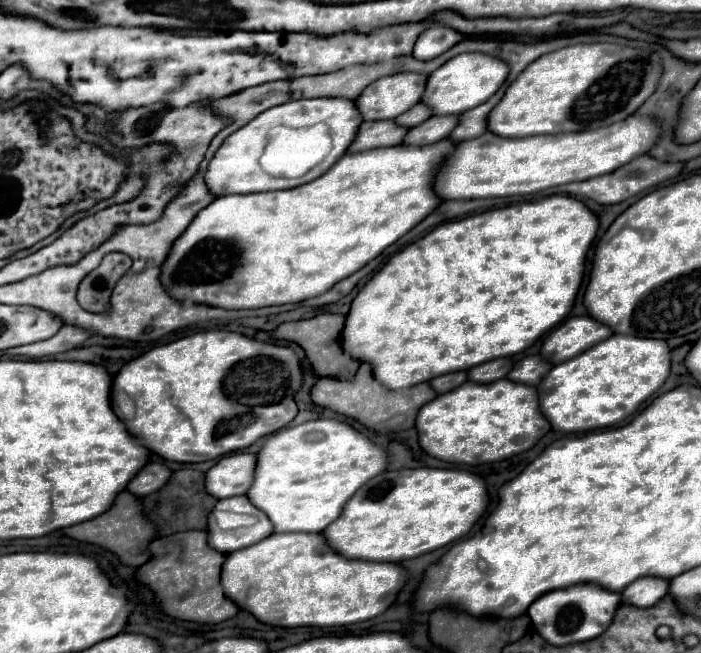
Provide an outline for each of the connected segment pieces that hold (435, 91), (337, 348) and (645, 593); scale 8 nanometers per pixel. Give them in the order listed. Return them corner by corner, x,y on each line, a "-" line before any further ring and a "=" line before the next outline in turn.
482,52
458,54
428,76
428,84
426,84
422,102
430,104
430,108
434,108
434,114
438,114
438,116
442,112
462,114
474,106
484,104
504,84
504,80
508,78
508,72
510,72
508,62
504,62
500,58
494,58
494,56
488,56
=
320,314
320,316
308,318
308,320
280,324
278,330
274,332
274,336
280,340
292,340
292,342
300,344
306,350
306,356
312,362
312,366
318,370
318,376
336,376
336,378
344,380
344,378
352,378
362,364
360,360
348,356
342,348
342,334
340,332
344,328
344,322
346,322
344,314
=
658,576
638,578
622,590
622,602
640,608
650,608
658,604
668,594
668,590
670,590
670,580

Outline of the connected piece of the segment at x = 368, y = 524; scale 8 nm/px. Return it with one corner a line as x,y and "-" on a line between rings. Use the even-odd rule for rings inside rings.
416,468
416,470
388,470
382,476
376,476
366,484
366,488
358,490
358,496
346,504
346,512
330,528
326,528
324,536
328,544
346,558
372,560
372,562
404,562
408,558
422,556
454,540
466,536
472,526
482,518
488,510
490,496
486,480
480,474
460,468

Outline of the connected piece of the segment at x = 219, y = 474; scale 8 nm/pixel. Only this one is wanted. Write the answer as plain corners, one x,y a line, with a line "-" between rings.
230,454
220,458
206,472
206,490
216,498
242,496
250,490
256,472
256,454

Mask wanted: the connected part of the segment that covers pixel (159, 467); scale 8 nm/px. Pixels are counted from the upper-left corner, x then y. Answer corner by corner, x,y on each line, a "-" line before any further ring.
146,464
138,476
128,484
128,490
136,496
148,496
152,492
156,492
158,488
162,488
166,484
166,480
170,480
172,470
166,468
164,464

